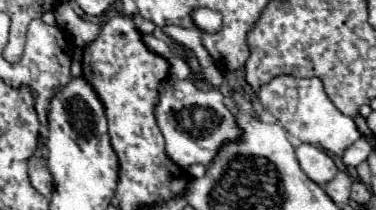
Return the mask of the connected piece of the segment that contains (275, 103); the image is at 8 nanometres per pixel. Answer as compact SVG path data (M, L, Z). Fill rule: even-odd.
M276 76L268 84L264 84L258 92L260 104L270 110L276 120L288 130L288 134L300 138L302 142L322 146L324 150L342 156L344 150L360 138L358 126L346 114L342 114L332 100L326 96L322 82L314 78L298 78L298 76Z

